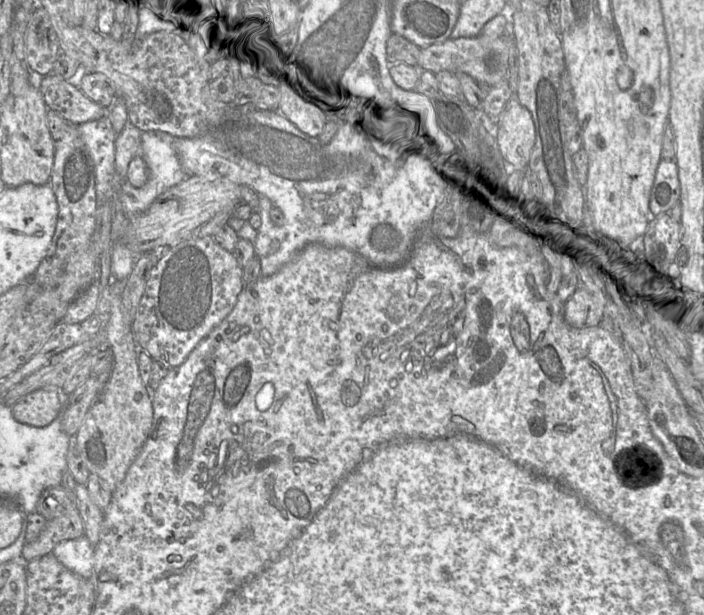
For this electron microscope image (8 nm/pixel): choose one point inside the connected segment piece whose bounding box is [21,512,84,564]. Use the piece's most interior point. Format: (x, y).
(70, 526)

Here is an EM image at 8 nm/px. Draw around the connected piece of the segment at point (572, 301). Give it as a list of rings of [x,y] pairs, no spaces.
[[[577,289],[564,303],[563,315],[571,327],[589,328],[599,326],[607,310],[606,302],[597,301],[588,292]]]

